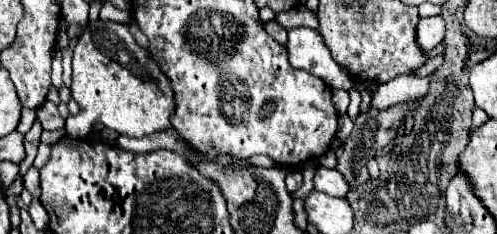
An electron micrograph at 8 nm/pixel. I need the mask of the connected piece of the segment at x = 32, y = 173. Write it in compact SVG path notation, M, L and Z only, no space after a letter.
M32 166L32 168L24 174L24 188L26 188L34 198L40 196L40 176L38 176L38 168L36 168L36 166Z

